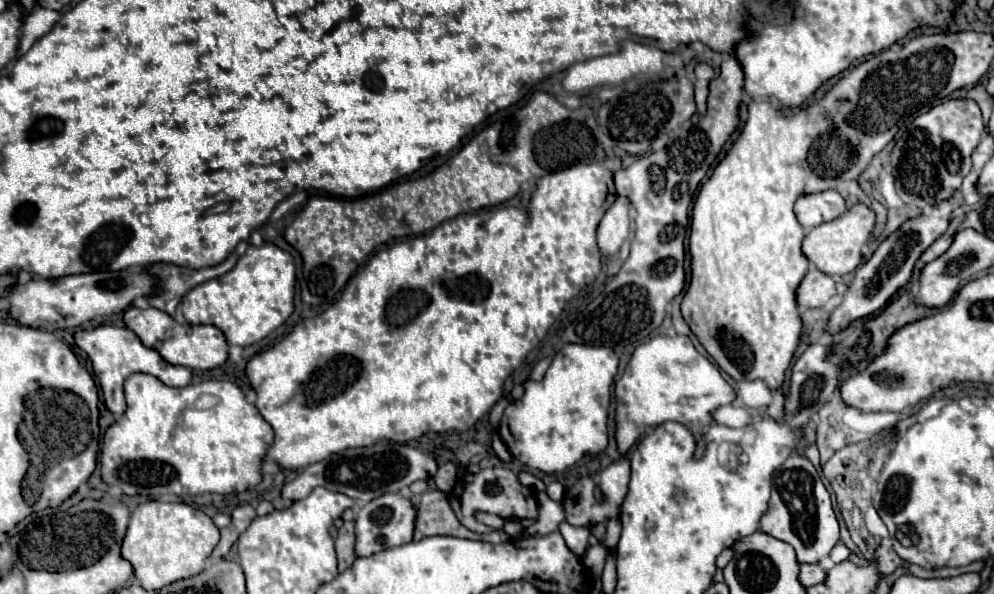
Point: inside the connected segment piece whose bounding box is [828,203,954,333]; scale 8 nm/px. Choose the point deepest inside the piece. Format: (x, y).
(889, 268)

